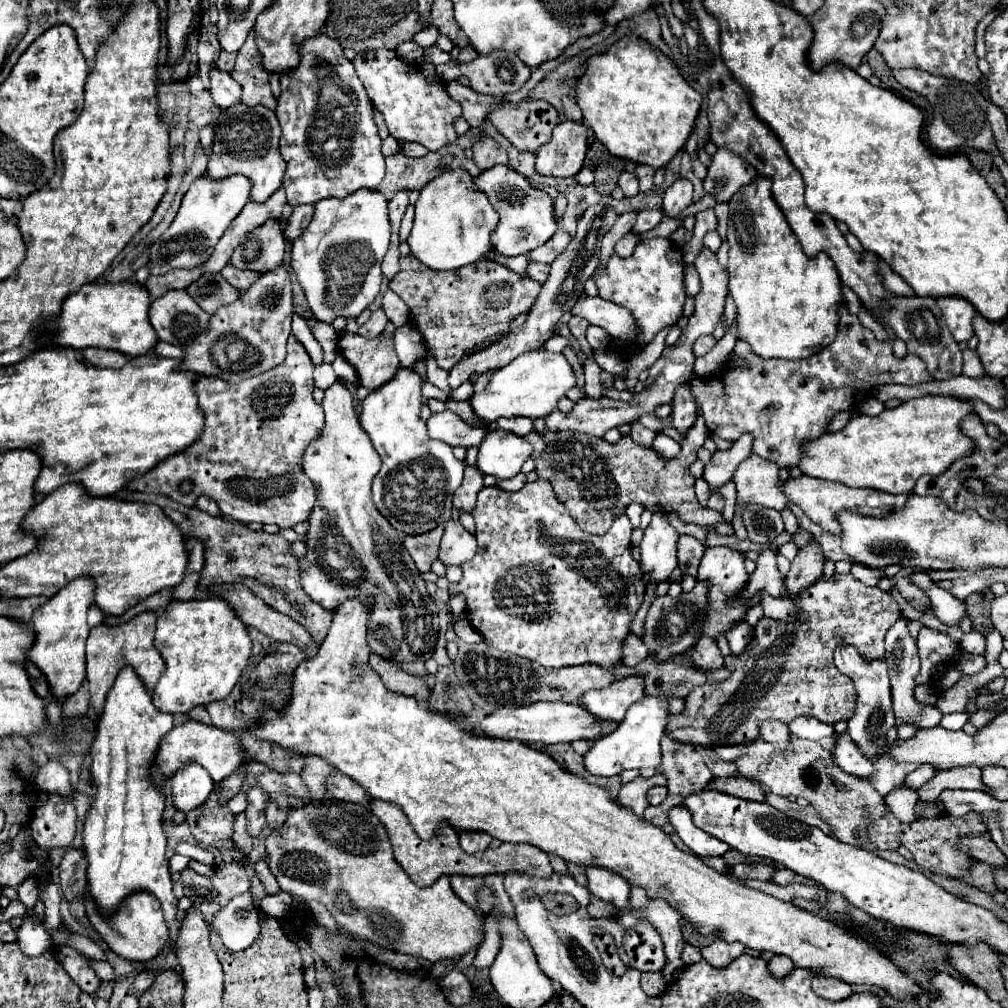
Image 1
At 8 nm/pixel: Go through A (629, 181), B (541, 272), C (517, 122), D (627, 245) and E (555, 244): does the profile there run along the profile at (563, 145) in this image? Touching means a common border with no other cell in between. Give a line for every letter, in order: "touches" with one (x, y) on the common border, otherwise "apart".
A: apart
B: apart
C: touches (550, 136)
D: apart
E: apart

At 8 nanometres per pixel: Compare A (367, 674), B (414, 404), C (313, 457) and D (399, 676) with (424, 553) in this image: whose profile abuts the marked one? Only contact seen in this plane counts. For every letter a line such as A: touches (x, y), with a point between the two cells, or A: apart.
A: apart
B: touches (424, 532)
C: touches (410, 555)
D: apart

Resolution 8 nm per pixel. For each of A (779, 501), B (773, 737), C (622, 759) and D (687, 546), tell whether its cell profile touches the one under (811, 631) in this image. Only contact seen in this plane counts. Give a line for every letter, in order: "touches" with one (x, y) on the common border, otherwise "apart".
A: apart
B: touches (770, 720)
C: touches (667, 723)
D: apart

